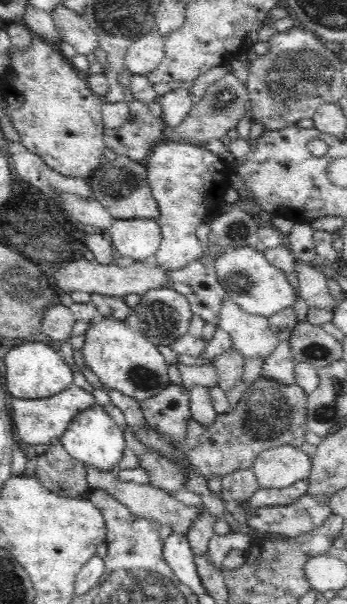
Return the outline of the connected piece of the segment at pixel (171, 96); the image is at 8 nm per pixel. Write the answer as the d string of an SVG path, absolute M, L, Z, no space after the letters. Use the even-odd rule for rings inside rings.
M191 88L171 90L159 97L165 128L177 128L194 108Z

